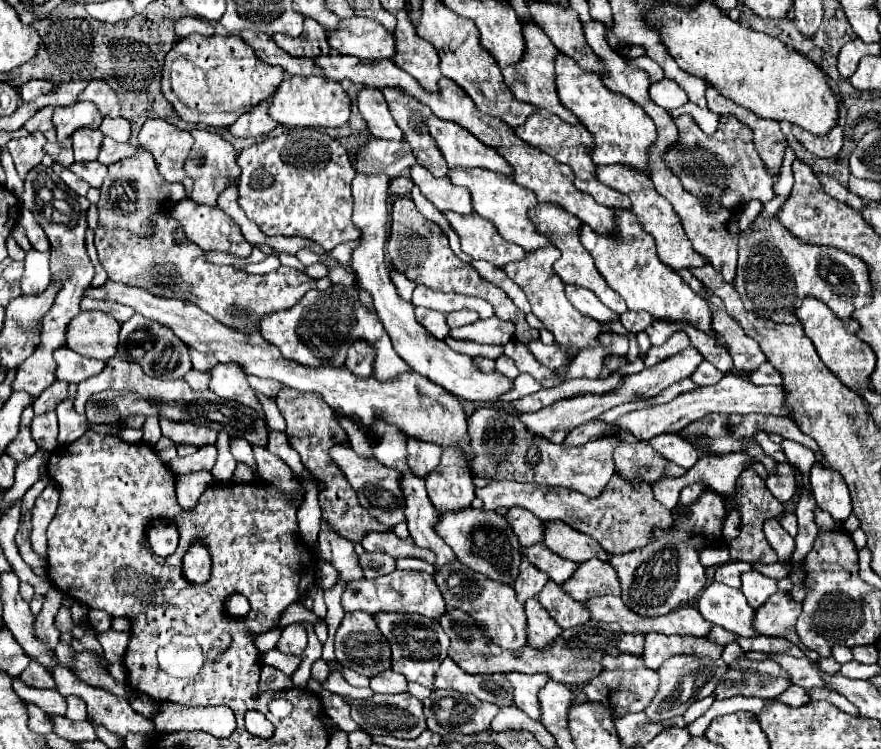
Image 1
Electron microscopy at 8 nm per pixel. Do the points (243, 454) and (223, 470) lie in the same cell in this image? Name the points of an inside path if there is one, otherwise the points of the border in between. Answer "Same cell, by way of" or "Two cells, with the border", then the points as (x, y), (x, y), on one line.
Two cells, with the border (231, 434), (231, 436), (228, 438), (228, 450), (230, 450), (231, 455), (233, 455), (233, 457), (235, 457), (235, 459), (238, 462)

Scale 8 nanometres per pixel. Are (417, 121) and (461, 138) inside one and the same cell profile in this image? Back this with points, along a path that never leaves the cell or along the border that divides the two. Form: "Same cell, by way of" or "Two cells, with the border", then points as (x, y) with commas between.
Two cells, with the border (432, 114), (428, 116), (427, 127), (431, 137), (435, 140), (437, 149), (439, 149), (440, 154), (443, 155), (450, 168)

